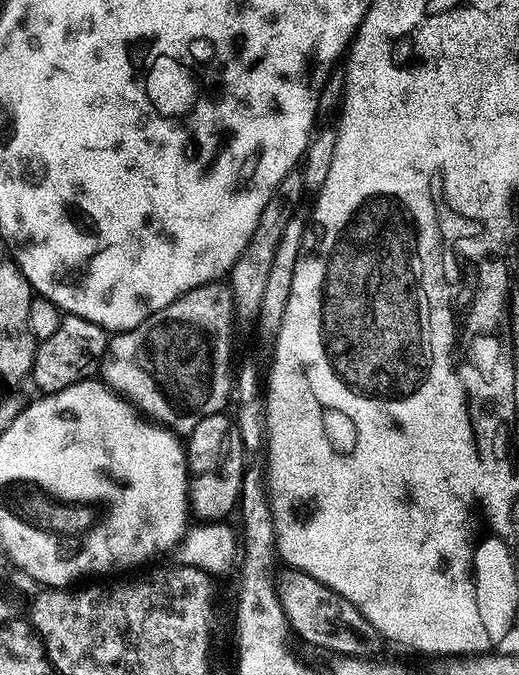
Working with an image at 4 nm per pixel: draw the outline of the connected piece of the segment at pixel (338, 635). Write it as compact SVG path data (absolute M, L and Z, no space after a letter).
M284 570L279 573L280 601L288 619L289 629L308 644L325 648L336 656L376 658L382 645L380 631L357 610L342 594L331 592L322 582L305 572Z

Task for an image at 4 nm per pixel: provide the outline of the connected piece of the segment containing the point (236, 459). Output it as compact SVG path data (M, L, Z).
M224 412L202 418L186 436L188 500L190 512L200 522L220 522L237 511L246 467L246 453L235 419Z

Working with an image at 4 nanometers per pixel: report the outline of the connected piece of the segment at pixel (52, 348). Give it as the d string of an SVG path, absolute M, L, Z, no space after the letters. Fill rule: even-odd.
M61 315L58 330L54 330L50 338L41 340L36 345L30 384L37 388L37 393L47 394L66 390L66 386L74 386L83 380L93 379L99 373L100 361L106 354L109 339L109 333L105 332L102 326L86 322L86 318Z

